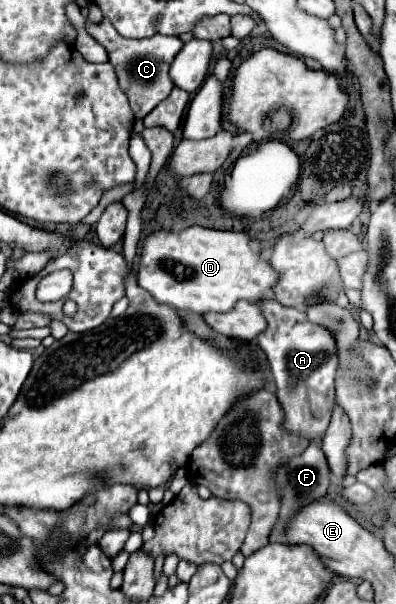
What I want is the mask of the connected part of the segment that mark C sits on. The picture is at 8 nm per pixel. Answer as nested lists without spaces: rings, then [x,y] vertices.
[[[106,18],[98,24],[86,22],[86,30],[90,32],[92,38],[96,38],[108,50],[110,64],[116,68],[118,82],[120,82],[122,90],[128,94],[130,108],[136,118],[142,120],[150,110],[154,110],[162,100],[168,98],[170,90],[174,88],[172,80],[168,78],[168,68],[172,64],[172,58],[178,54],[178,50],[182,46],[182,40],[178,36],[154,34],[152,38],[132,40],[132,38],[120,36]]]

